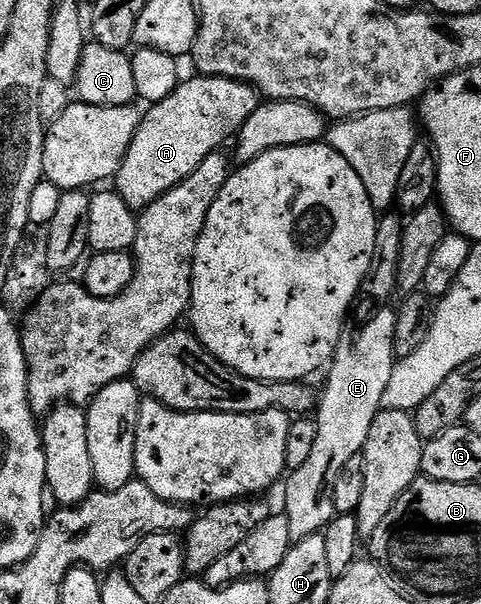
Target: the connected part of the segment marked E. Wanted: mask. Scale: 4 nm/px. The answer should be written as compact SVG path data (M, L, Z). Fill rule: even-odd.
M378 310L363 326L358 326L355 330L347 329L338 341L334 357L328 366L330 375L327 376L326 387L322 390L323 398L321 394L316 402L316 445L312 447L308 461L302 467L289 471L285 479L284 513L291 539L320 534L336 517L332 504L332 488L344 464L361 455L368 440L368 428L372 428L372 420L376 420L378 411L382 409L384 388L388 388L388 379L392 377L392 368L396 361L395 332L395 311Z

